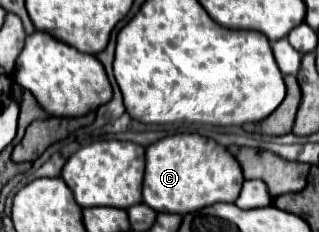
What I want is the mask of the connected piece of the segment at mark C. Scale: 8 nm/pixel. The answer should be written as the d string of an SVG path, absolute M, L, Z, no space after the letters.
M197 133L171 135L147 147L143 203L159 213L187 215L219 201L233 203L243 181L241 165L223 145Z

